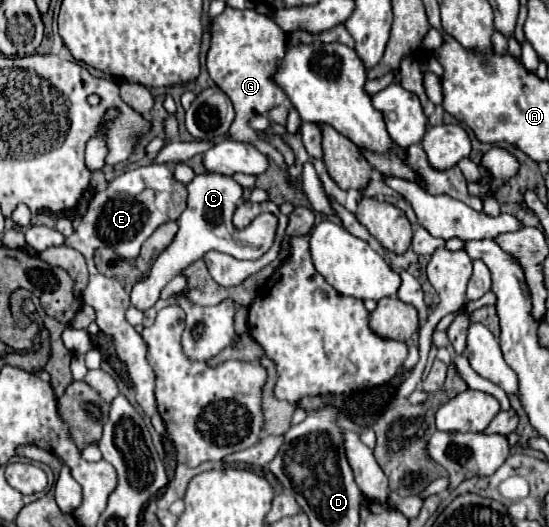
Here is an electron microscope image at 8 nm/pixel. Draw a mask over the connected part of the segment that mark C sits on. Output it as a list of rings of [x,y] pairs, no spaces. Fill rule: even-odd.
[[[212,171],[198,173],[192,179],[192,183],[188,183],[188,207],[182,213],[182,217],[178,219],[180,229],[178,229],[172,245],[156,259],[150,275],[132,287],[132,293],[130,293],[132,307],[136,307],[140,311],[150,309],[156,303],[164,285],[172,277],[176,277],[184,267],[188,267],[190,263],[200,259],[210,249],[224,251],[236,259],[258,259],[270,249],[270,245],[274,241],[274,231],[270,231],[270,235],[268,233],[246,235],[244,231],[234,229],[232,215],[234,215],[238,203],[242,201],[242,195],[244,195],[244,189],[230,175],[222,175],[222,173],[212,173]]]

